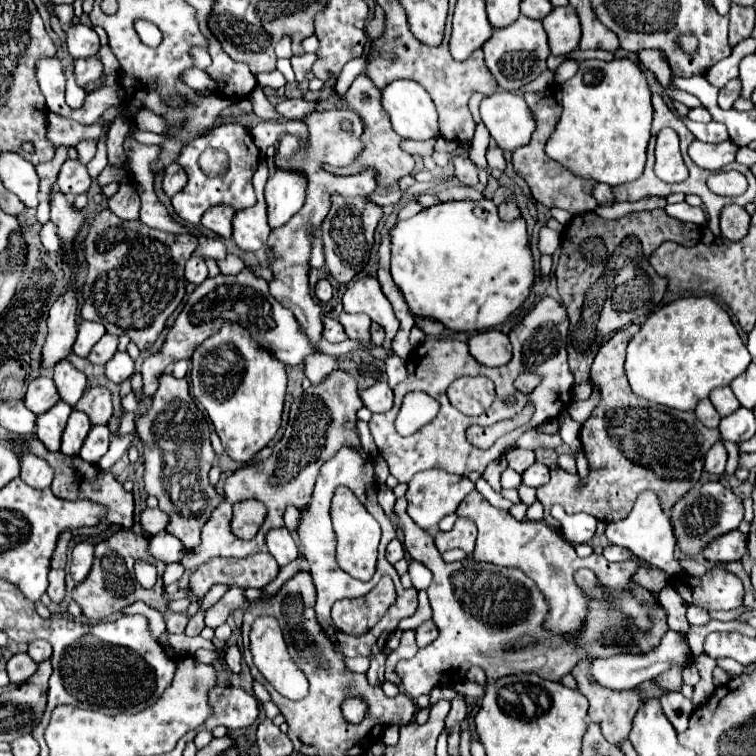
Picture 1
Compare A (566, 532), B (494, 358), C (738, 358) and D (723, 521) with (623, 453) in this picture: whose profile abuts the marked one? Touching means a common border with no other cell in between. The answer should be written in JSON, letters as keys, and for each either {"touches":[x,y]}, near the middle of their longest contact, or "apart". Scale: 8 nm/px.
{"A":{"touches":[568,514]},"B":"apart","C":{"touches":[635,392]},"D":{"touches":[682,497]}}

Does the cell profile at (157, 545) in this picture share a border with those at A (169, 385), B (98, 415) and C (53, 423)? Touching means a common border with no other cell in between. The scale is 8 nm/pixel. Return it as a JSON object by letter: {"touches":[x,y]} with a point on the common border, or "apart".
{"A":{"touches":[176,538]},"B":"apart","C":"apart"}

